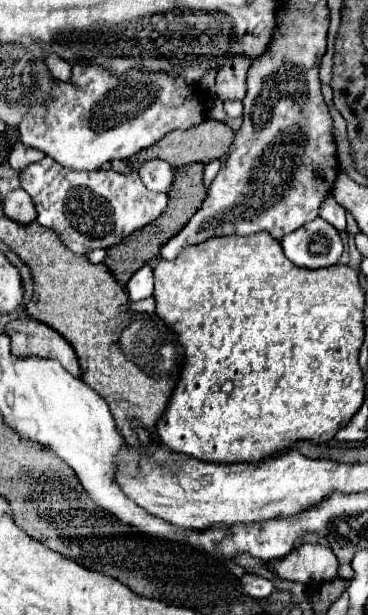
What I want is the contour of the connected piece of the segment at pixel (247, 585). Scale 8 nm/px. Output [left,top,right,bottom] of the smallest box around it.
[239,573,273,599]

